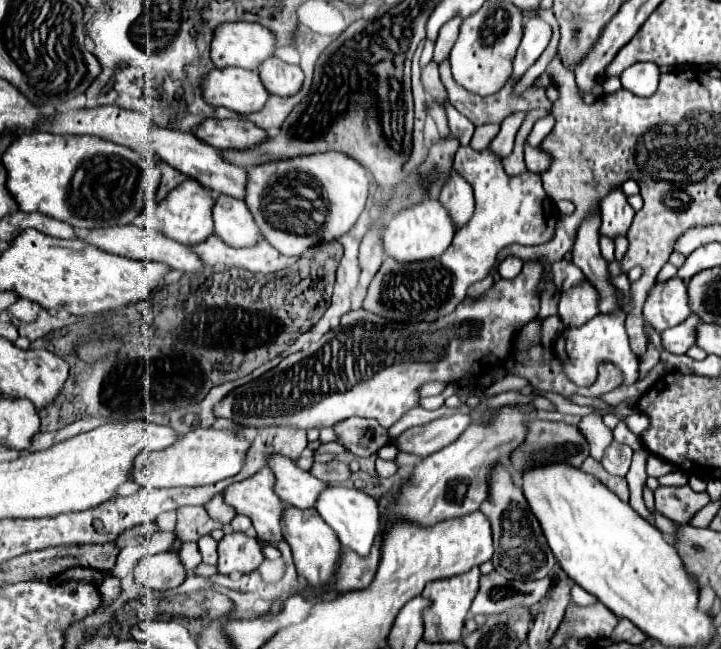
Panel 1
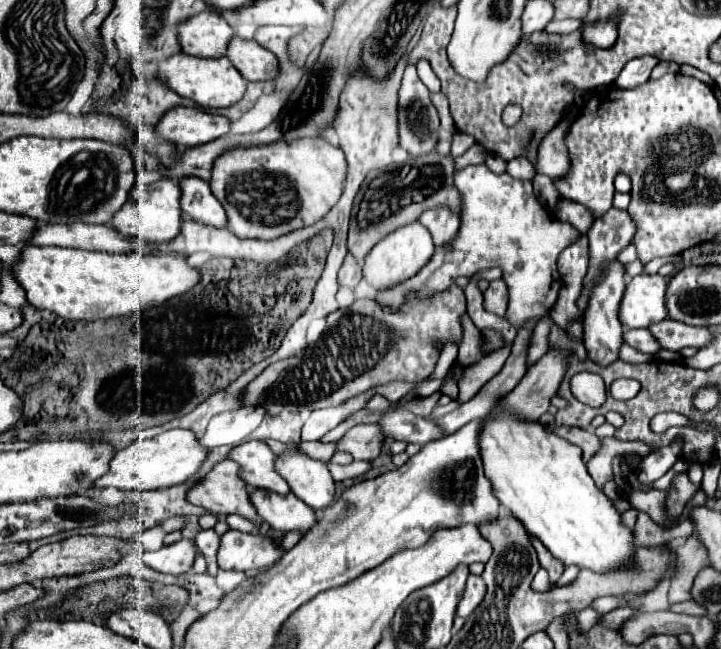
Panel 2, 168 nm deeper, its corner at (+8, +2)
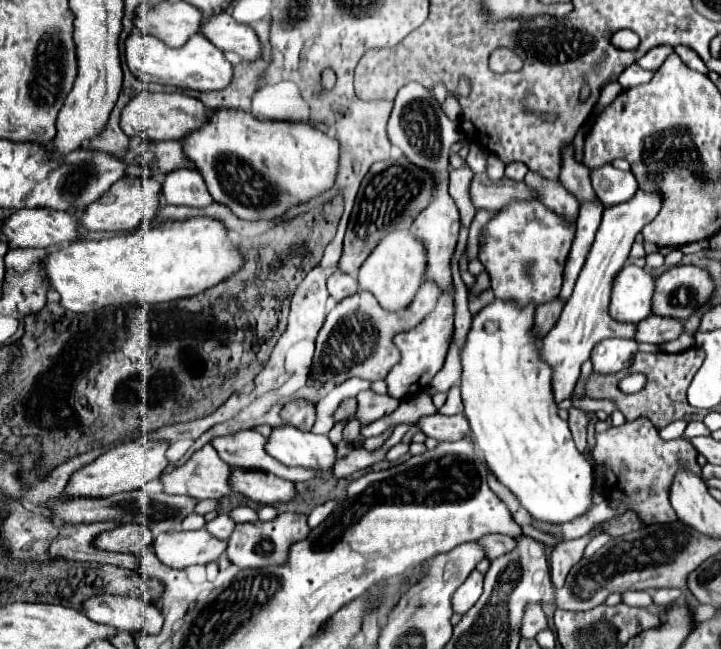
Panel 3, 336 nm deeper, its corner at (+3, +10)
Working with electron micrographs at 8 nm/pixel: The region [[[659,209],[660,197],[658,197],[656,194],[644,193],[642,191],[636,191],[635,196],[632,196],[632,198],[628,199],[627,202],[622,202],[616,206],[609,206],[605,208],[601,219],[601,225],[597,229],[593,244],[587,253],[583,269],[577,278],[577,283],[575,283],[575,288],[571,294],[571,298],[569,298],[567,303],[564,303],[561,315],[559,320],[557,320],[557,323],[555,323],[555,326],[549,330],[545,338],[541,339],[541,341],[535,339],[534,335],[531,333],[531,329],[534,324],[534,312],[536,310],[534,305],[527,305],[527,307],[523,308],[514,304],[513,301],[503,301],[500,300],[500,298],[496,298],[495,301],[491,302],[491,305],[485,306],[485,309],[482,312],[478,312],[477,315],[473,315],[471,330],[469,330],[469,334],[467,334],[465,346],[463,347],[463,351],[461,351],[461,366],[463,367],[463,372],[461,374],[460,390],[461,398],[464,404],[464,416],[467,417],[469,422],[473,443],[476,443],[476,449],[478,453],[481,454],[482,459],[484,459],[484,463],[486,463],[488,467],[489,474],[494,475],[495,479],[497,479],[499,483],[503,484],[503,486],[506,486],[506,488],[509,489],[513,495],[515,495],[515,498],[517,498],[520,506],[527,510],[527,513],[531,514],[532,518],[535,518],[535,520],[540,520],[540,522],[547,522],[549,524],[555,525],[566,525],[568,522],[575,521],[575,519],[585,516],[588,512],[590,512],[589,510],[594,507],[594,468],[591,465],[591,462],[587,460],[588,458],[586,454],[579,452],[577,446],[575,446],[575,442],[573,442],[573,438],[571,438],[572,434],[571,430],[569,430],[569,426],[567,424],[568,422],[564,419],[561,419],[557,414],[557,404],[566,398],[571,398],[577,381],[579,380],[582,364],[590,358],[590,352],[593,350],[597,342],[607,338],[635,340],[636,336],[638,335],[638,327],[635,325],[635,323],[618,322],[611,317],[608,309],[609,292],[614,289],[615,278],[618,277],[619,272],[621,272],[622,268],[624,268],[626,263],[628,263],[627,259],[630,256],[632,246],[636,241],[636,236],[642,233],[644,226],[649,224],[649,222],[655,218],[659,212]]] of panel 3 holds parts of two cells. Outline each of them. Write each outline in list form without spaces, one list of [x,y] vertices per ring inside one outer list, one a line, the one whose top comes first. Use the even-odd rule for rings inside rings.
[[[636,191],[635,196],[627,202],[606,207],[603,211],[601,225],[587,253],[571,298],[564,303],[555,326],[540,341],[540,359],[551,367],[551,387],[556,403],[571,398],[579,380],[582,364],[590,358],[590,352],[597,342],[607,338],[635,340],[638,335],[635,323],[618,322],[611,317],[608,309],[609,292],[614,289],[615,278],[628,263],[627,259],[636,236],[655,218],[659,209],[660,197],[653,193]]]
[[[496,298],[482,312],[473,315],[471,330],[461,351],[461,398],[473,443],[489,474],[506,486],[535,520],[566,525],[585,516],[594,507],[594,468],[586,454],[575,446],[568,422],[557,414],[558,403],[553,399],[551,387],[552,370],[540,359],[541,342],[531,333],[535,310],[534,305],[523,308],[513,301]]]

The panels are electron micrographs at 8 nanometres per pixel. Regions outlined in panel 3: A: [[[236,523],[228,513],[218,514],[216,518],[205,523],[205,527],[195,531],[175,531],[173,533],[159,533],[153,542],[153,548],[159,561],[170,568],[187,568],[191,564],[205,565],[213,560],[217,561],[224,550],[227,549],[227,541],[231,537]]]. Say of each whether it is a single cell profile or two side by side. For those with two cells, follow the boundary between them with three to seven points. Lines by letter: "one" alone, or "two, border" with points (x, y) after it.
A: two, border (205, 527), (209, 533), (226, 541)

